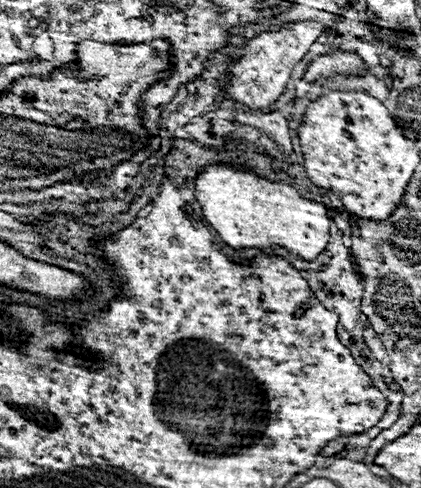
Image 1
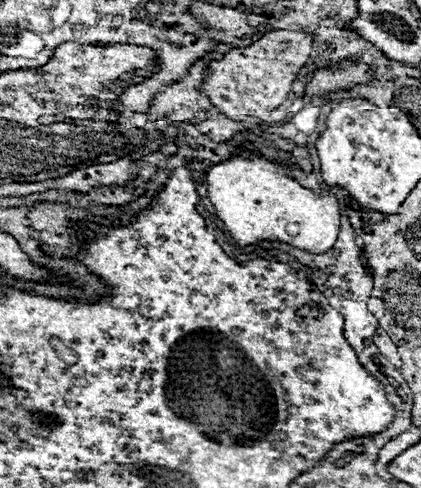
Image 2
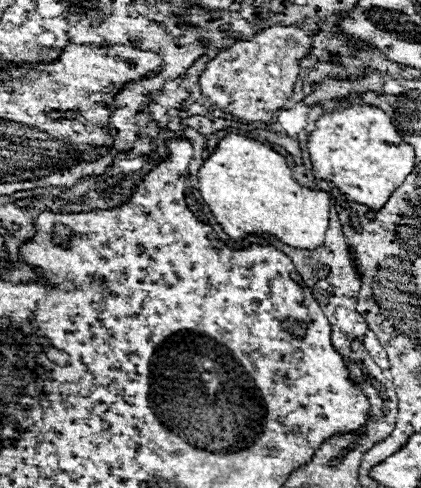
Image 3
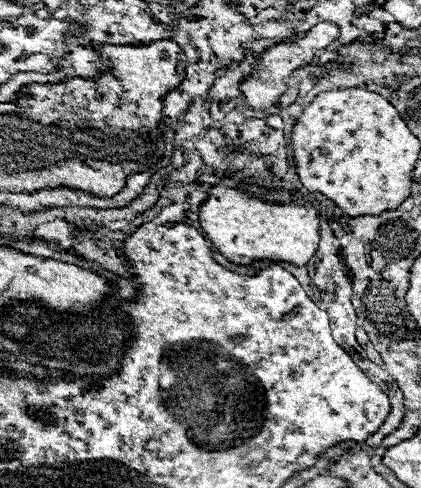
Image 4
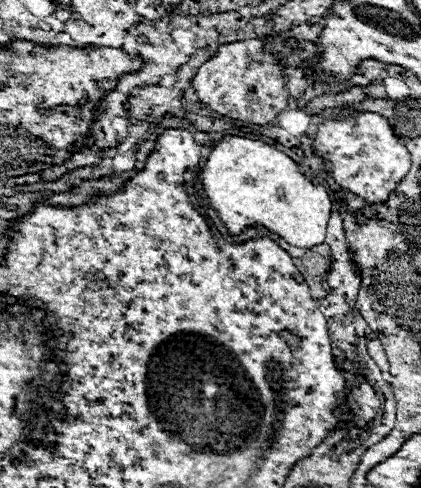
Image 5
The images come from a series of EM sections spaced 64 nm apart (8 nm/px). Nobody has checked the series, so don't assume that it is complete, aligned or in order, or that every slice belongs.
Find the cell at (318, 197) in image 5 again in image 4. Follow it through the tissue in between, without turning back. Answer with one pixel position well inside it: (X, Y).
(242, 228)

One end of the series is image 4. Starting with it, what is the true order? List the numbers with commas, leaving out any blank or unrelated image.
4, 1, 2, 3, 5

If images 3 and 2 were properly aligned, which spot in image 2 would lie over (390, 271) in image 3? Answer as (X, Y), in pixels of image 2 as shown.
(402, 271)

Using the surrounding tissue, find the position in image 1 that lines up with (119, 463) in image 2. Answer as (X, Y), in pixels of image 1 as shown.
(110, 474)

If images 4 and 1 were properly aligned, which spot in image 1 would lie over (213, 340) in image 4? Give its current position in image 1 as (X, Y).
(215, 343)

